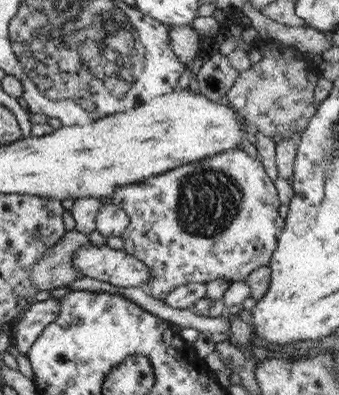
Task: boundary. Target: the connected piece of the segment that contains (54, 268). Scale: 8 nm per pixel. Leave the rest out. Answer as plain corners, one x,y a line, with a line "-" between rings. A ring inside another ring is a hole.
68,231
46,252
31,270
31,279
38,290
52,290
69,286
71,282
84,278
82,271
73,265
73,254
85,244
91,244
87,234

